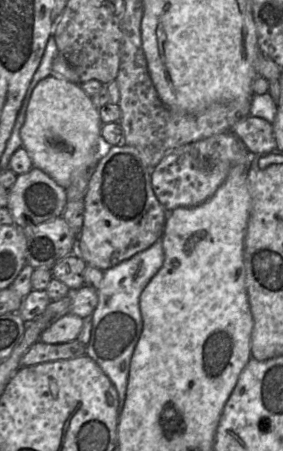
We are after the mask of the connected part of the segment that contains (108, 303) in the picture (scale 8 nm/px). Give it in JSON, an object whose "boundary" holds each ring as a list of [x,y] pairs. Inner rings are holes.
{"boundary":[[[158,240],[148,249],[103,271],[103,278],[97,290],[98,304],[91,315],[91,335],[86,345],[85,355],[99,365],[116,387],[119,397],[118,417],[126,398],[131,357],[143,329],[139,298],[149,281],[163,265],[163,261],[163,245],[162,241]]]}

